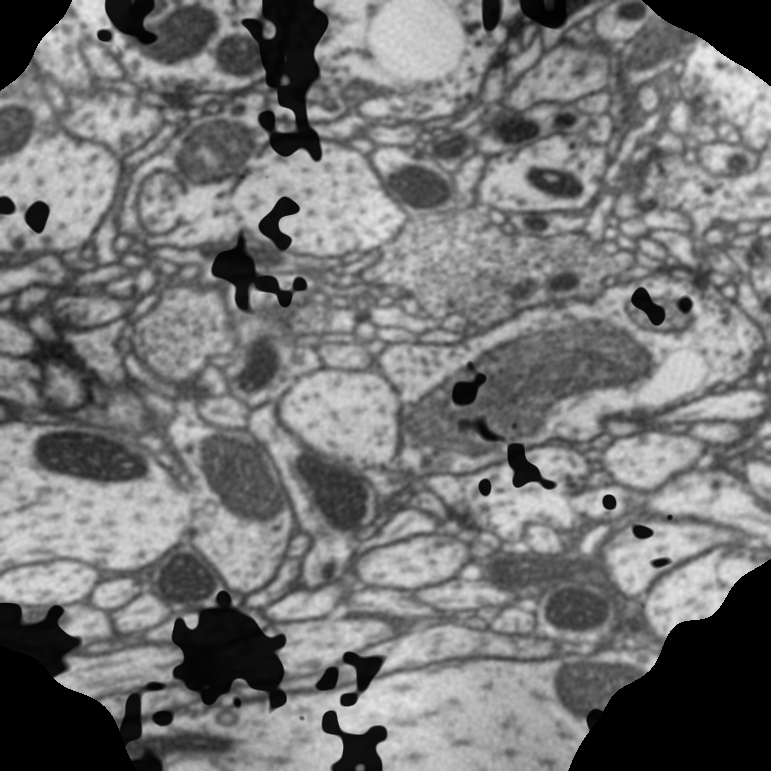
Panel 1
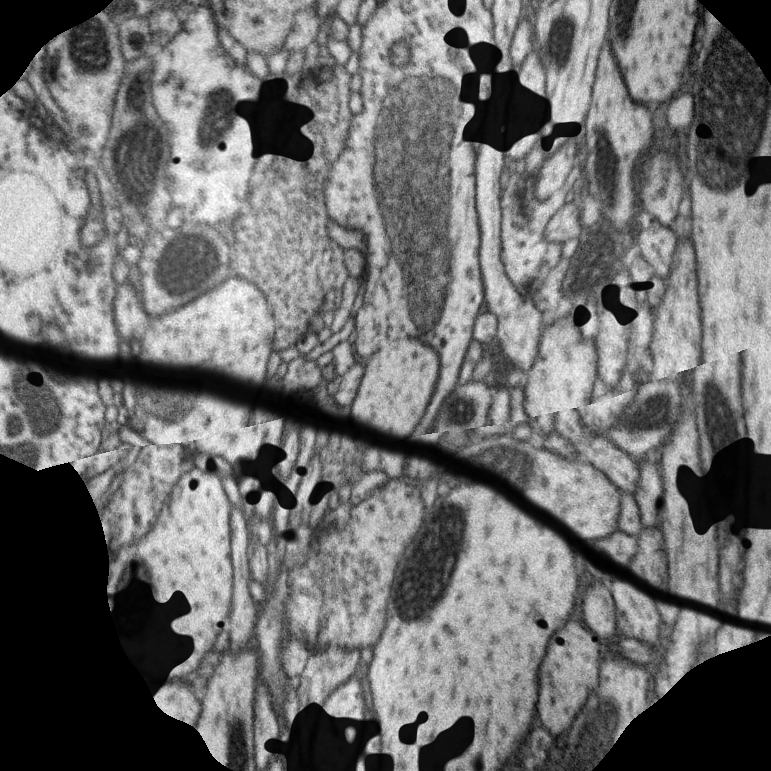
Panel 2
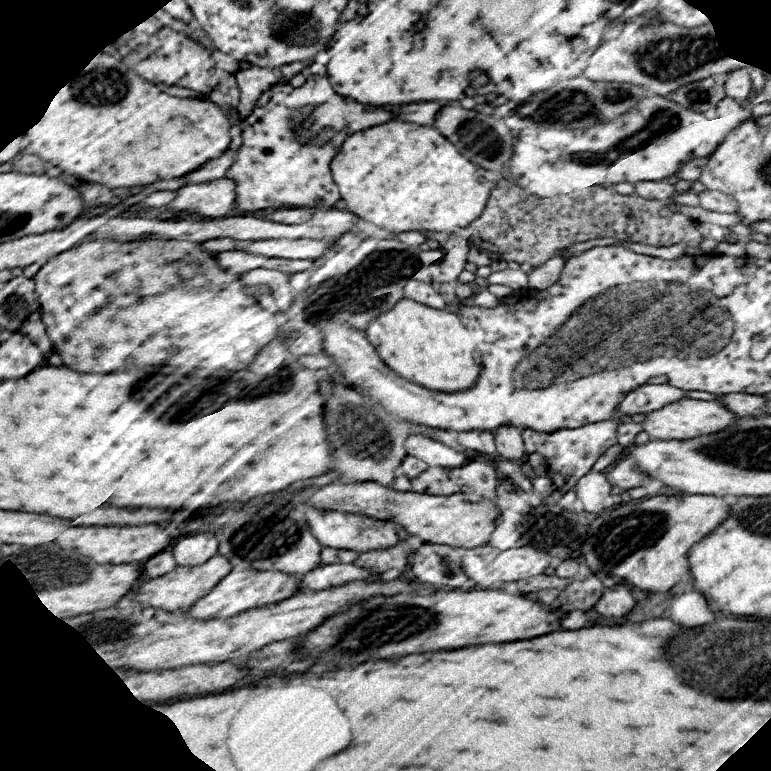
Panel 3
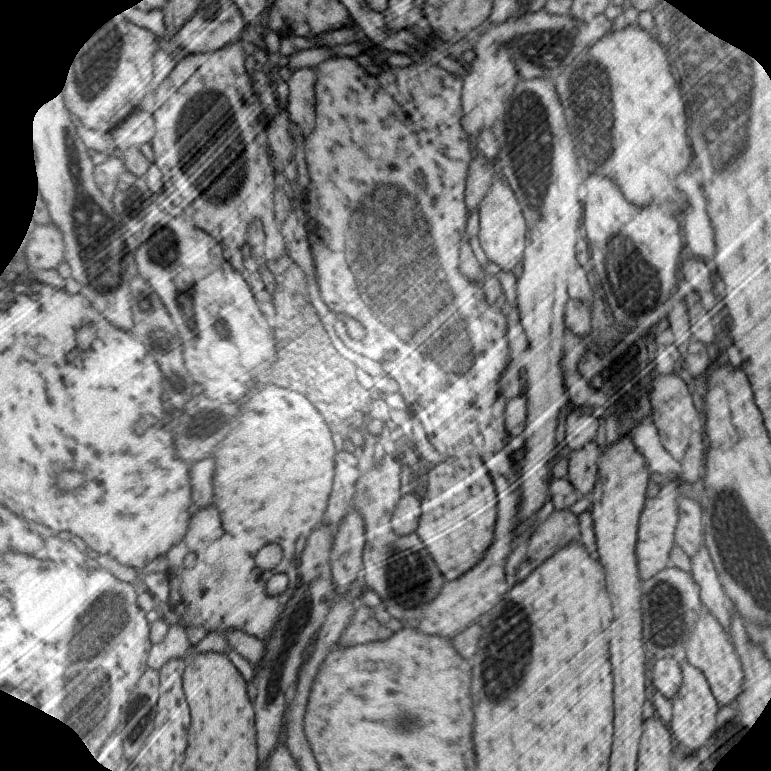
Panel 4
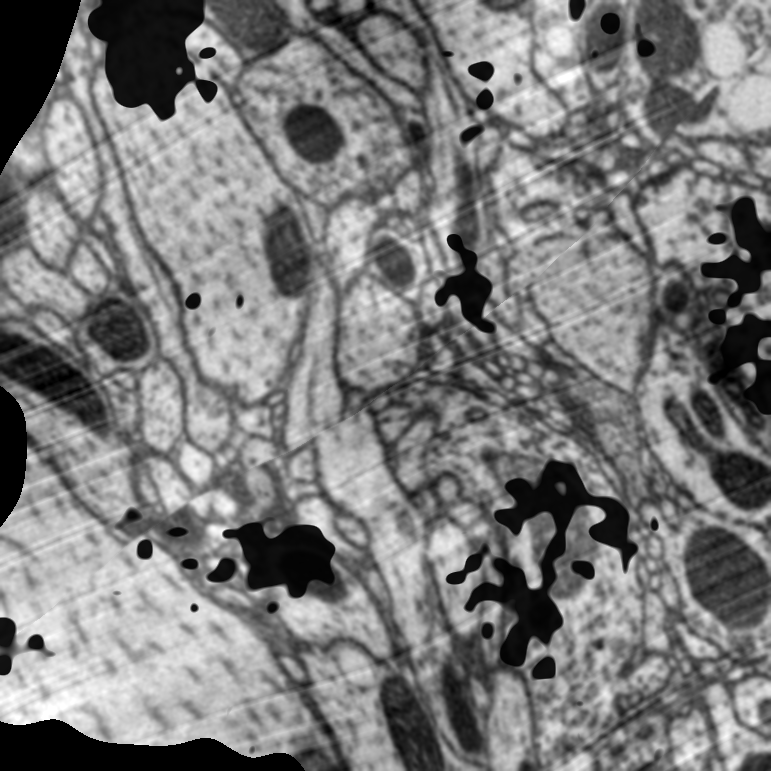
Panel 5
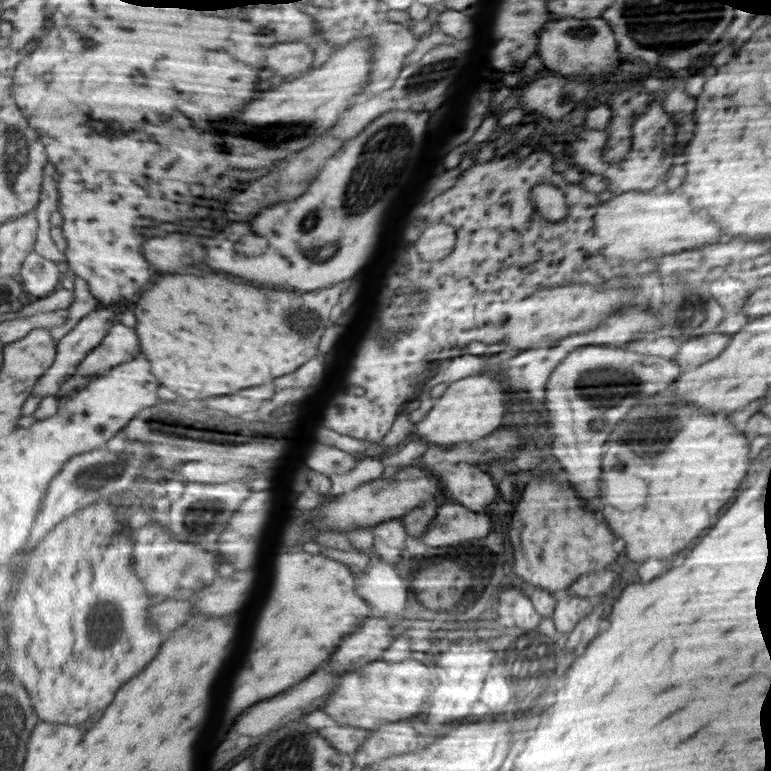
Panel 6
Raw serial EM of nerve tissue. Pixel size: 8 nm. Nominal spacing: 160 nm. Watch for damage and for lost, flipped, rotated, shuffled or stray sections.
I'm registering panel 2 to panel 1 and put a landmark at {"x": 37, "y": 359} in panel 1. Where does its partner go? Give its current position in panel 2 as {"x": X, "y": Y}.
{"x": 323, "y": 605}

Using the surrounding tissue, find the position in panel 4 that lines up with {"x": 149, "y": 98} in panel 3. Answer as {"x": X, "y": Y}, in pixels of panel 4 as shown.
{"x": 191, "y": 743}

